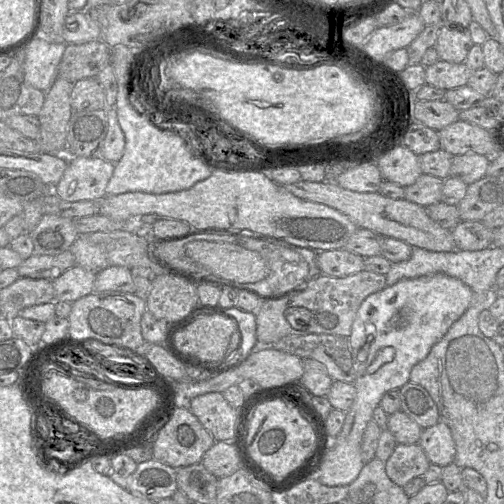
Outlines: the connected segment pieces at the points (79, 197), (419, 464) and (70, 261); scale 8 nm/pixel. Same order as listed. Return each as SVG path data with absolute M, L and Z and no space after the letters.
M67 157L68 165L60 181L52 188L61 199L69 202L101 200L113 175L113 163L103 157Z
M397 444L385 465L387 476L404 487L412 479L422 476L430 464L419 444Z
M70 250L57 255L33 253L17 267L17 271L20 277L54 280L75 265L75 257Z

